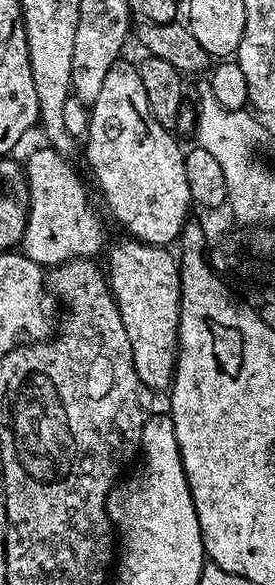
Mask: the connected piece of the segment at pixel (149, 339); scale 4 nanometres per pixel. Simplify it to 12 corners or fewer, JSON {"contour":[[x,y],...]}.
{"contour":[[123,237],[108,281],[136,374],[166,392],[178,363],[180,262]]}

